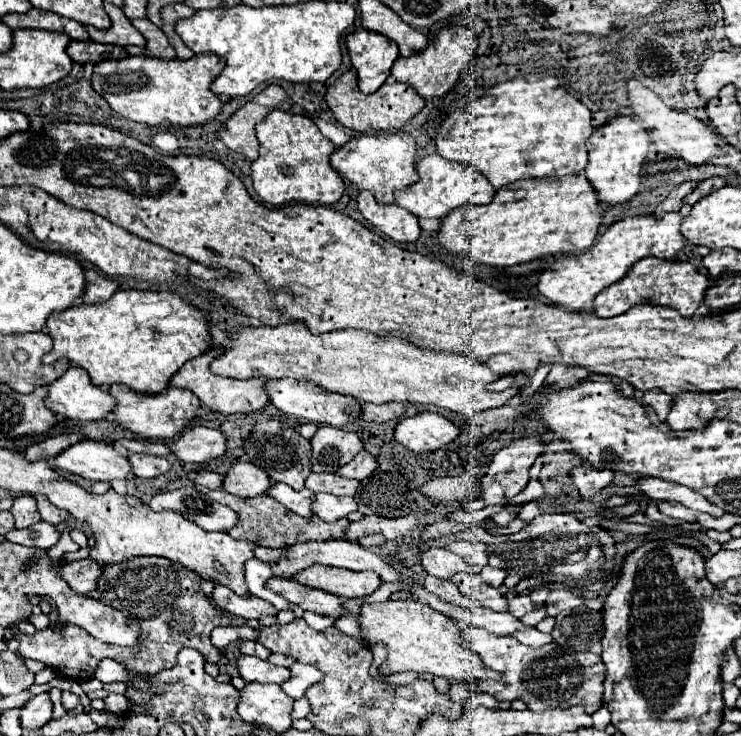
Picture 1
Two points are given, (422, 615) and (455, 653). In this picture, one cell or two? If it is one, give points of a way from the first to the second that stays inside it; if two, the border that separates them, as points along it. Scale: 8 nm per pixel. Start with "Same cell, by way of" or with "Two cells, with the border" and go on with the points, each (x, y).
Same cell, by way of (436, 634)

